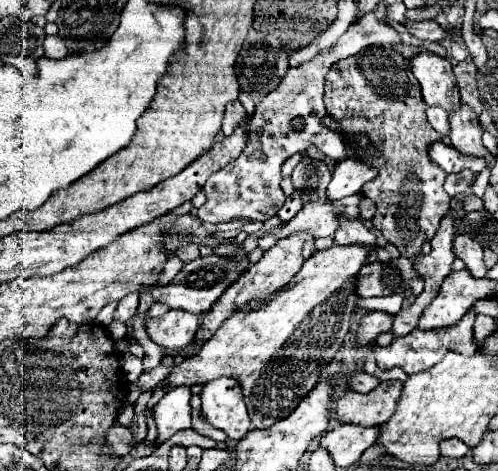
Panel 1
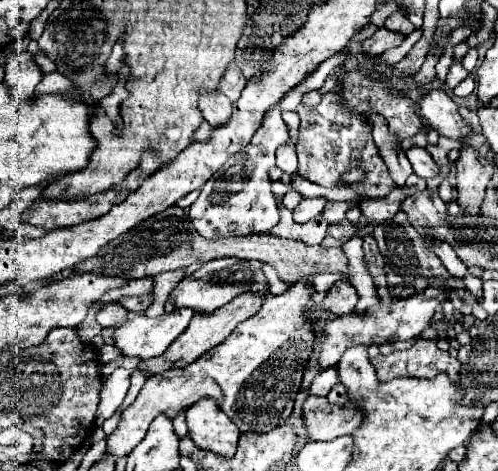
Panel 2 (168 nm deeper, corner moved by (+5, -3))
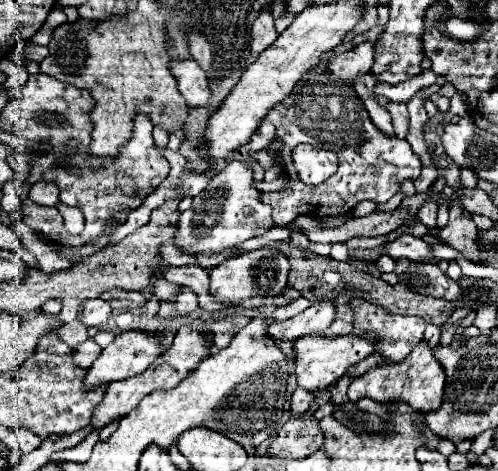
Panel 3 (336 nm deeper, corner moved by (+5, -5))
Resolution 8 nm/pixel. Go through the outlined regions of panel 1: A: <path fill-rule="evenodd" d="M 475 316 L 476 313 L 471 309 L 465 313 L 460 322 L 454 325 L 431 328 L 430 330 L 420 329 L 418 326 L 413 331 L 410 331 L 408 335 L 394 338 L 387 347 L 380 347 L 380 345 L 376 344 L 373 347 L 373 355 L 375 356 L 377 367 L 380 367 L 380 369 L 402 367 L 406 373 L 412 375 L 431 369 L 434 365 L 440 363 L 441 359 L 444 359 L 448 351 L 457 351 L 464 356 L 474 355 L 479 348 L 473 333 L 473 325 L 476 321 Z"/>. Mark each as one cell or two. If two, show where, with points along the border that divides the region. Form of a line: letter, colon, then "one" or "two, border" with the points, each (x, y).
A: one

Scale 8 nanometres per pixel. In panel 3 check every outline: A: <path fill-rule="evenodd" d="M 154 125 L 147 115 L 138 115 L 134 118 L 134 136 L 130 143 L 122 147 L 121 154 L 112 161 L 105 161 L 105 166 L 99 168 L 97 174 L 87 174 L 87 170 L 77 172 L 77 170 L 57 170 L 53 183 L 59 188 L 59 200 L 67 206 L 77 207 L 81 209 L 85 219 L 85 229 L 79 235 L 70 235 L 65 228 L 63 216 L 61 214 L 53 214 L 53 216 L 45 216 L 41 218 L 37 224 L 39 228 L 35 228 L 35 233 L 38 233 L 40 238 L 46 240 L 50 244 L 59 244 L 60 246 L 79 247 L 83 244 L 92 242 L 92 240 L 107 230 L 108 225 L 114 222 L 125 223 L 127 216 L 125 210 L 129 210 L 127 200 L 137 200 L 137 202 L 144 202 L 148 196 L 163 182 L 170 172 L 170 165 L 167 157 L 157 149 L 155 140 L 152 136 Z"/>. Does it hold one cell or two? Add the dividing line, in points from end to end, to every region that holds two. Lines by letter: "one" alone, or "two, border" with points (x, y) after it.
A: one

